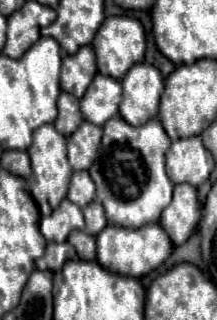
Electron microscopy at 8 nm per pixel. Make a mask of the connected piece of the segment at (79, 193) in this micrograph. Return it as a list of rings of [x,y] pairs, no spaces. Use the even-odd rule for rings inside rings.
[[[75,171],[71,177],[71,185],[69,185],[69,195],[67,195],[73,203],[77,203],[79,207],[89,205],[95,199],[95,183],[89,177],[87,171]]]

